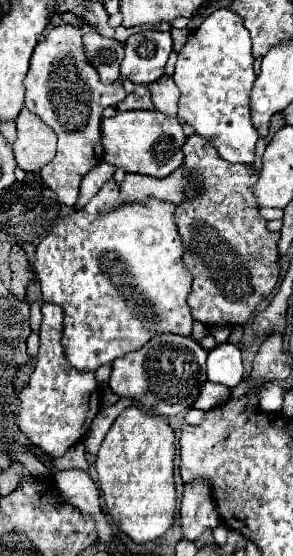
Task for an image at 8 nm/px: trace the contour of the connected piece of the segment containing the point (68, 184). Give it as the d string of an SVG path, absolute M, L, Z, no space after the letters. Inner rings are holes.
M58 25L38 41L30 69L26 75L26 109L38 115L58 137L58 151L40 171L42 181L58 195L58 199L74 207L82 177L102 159L100 153L100 121L108 105L118 105L128 93L120 83L102 83L94 65L86 57L82 43L84 29L74 25Z

